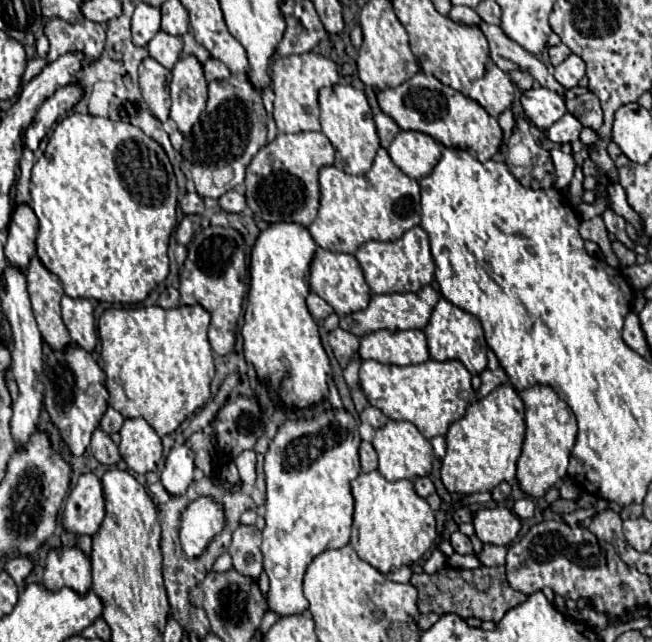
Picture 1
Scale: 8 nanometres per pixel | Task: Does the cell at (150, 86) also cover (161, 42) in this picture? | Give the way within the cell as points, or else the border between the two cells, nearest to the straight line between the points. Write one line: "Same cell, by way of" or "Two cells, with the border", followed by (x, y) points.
Two cells, with the border (148, 55), (151, 56), (151, 58), (157, 60), (157, 62), (159, 62), (159, 64), (162, 64), (165, 68), (170, 69)

